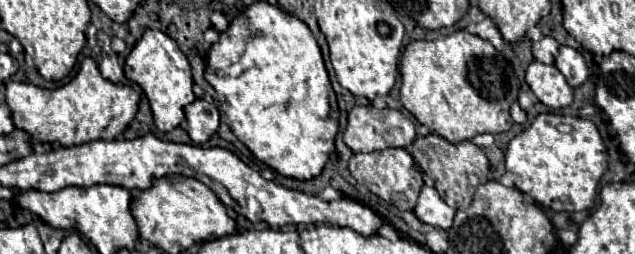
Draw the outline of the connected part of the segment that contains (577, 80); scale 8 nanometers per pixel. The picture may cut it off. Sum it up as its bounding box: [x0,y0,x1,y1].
[555,46,589,88]

